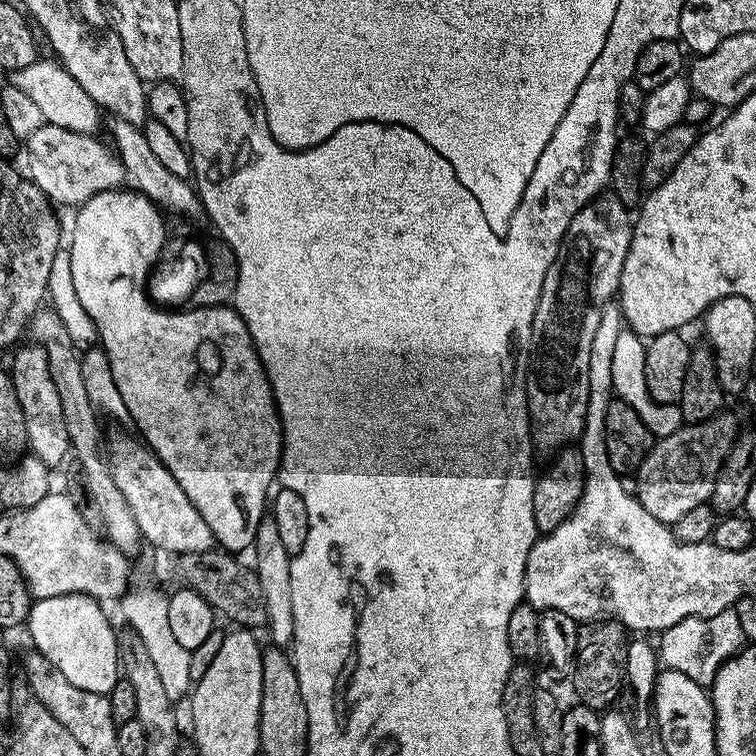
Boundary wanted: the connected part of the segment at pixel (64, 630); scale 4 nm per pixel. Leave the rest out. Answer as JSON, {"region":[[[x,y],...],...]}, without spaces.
{"region":[[[80,593],[35,599],[28,611],[26,629],[33,649],[61,670],[68,682],[80,690],[108,695],[120,679],[122,665],[119,637],[103,608],[92,596]]]}

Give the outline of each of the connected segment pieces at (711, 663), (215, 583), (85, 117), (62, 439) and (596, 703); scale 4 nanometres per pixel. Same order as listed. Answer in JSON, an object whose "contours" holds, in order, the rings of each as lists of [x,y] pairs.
{"contours":[[[[733,607],[712,616],[683,619],[661,633],[659,640],[658,656],[661,663],[667,668],[681,671],[704,687],[711,685],[721,665],[735,656],[745,643],[738,614]]],[[[222,550],[186,554],[178,558],[177,564],[182,574],[182,582],[196,591],[221,617],[233,620],[233,625],[244,630],[260,630],[268,623],[266,618],[266,598],[262,598],[262,586],[255,571],[239,564],[237,557]]],[[[37,58],[30,62],[30,66],[22,66],[22,70],[7,73],[6,79],[11,87],[25,92],[39,106],[45,124],[62,126],[66,130],[74,130],[86,136],[96,132],[95,128],[100,124],[102,110],[94,102],[94,98],[90,98],[90,94],[86,94],[86,90],[82,90],[82,86],[78,86],[74,78],[70,78],[70,74],[59,60]]],[[[35,342],[27,343],[21,343],[11,353],[13,356],[10,371],[14,391],[18,393],[18,403],[22,405],[22,415],[26,417],[26,434],[31,455],[37,456],[43,464],[55,466],[70,456],[66,418],[62,415],[62,401],[58,398],[54,378],[50,378],[50,362],[46,358],[43,348]]],[[[614,620],[587,621],[578,626],[576,662],[572,669],[570,683],[577,695],[577,701],[592,709],[605,711],[614,696],[612,692],[625,681],[625,662],[629,639],[627,629]]]]}

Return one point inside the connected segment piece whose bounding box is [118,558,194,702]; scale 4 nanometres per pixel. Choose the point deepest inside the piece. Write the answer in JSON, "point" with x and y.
{"point":[145,609]}

